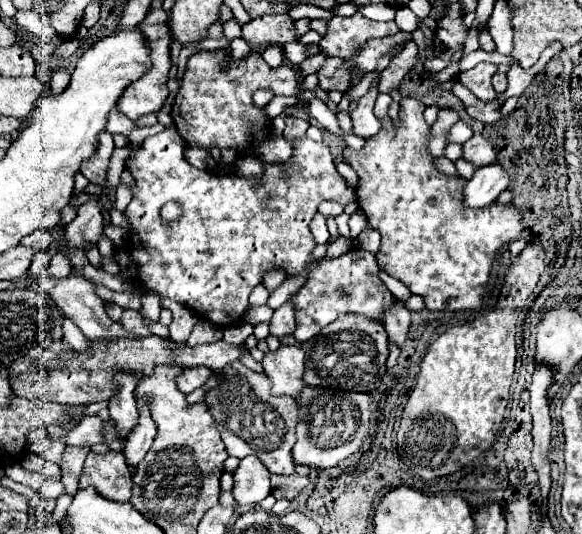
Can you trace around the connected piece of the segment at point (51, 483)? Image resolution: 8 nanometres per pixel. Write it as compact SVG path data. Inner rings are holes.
M44 477L44 485L40 489L40 495L44 499L56 499L64 491L64 485L54 477Z

